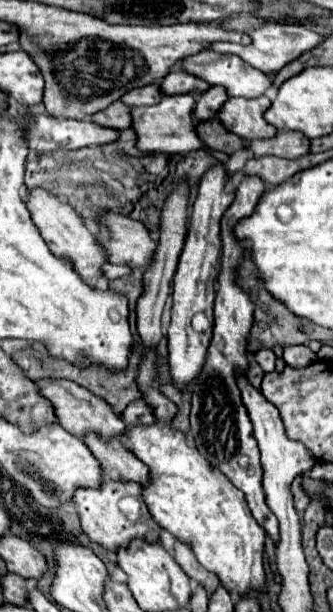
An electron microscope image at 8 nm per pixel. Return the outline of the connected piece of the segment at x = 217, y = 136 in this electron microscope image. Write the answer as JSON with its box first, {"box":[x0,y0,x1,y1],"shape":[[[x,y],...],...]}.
{"box":[197,119,243,155],"shape":[[[219,119],[213,121],[203,121],[197,125],[197,135],[203,141],[203,145],[207,145],[213,151],[223,151],[227,155],[243,149],[243,139],[237,137],[235,133],[227,131]]]}

